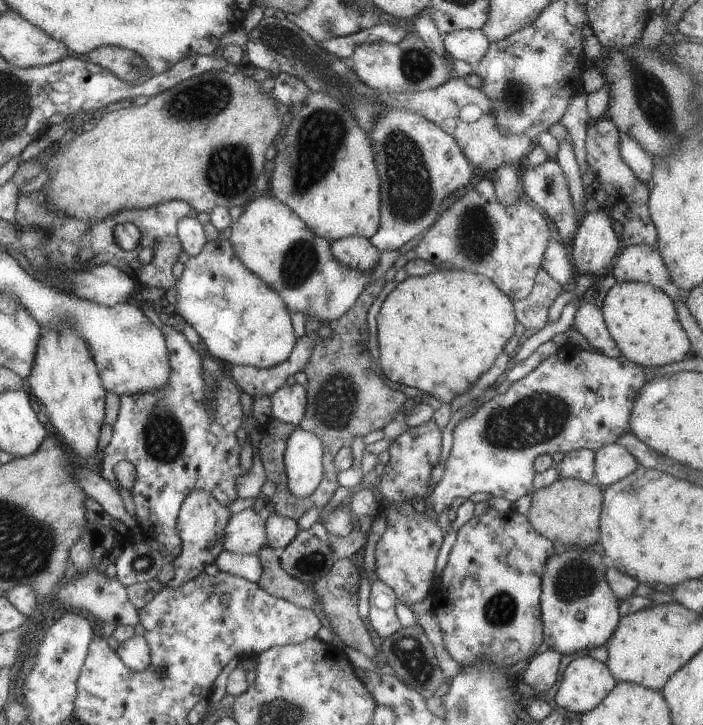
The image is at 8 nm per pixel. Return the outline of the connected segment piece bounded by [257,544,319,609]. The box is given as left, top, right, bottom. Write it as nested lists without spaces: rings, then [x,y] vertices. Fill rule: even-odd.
[[[270,545],[264,546],[258,556],[261,562],[261,577],[259,585],[268,594],[284,599],[300,608],[311,609],[318,600],[312,585],[304,584],[297,578],[290,576],[282,568],[279,555],[284,552],[283,548],[273,549]]]

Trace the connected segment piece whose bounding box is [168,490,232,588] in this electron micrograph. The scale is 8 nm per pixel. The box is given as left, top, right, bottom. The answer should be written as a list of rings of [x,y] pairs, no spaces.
[[[192,490],[182,502],[176,523],[176,532],[181,538],[182,549],[174,558],[174,576],[168,586],[180,588],[184,582],[194,580],[204,573],[206,566],[213,564],[216,557],[224,550],[224,530],[228,520],[232,518],[230,505],[222,504],[208,490]]]

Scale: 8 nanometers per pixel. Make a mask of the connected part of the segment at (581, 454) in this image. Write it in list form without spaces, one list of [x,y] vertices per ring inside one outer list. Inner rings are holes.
[[[590,449],[567,452],[562,461],[556,465],[560,478],[575,478],[582,482],[593,482],[595,456],[595,451]]]

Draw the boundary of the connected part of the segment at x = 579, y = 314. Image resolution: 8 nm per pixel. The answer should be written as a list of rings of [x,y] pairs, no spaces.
[[[581,301],[575,312],[573,326],[596,351],[610,358],[622,355],[610,336],[600,307]]]

